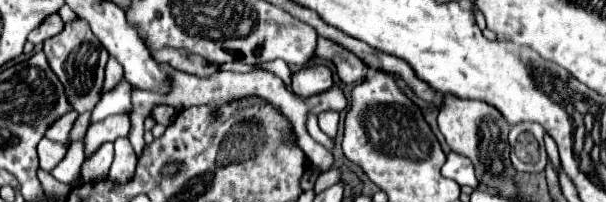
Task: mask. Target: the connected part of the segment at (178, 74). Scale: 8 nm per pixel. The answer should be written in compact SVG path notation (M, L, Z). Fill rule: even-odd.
M160 63L160 69L166 69L166 75L168 75L168 85L172 87L166 95L158 95L154 91L144 91L144 89L136 89L132 87L132 113L130 113L130 121L132 121L132 127L130 127L130 143L136 151L136 157L140 157L142 149L144 149L144 137L142 137L142 123L146 119L146 115L152 111L154 105L172 105L176 107L178 111L180 109L186 109L190 105L204 105L204 103L212 103L212 105L220 105L224 101L232 101L232 99L240 99L240 97L246 97L246 95L258 95L258 97L264 97L266 101L270 101L272 105L280 107L282 113L286 117L290 117L292 125L294 125L294 133L298 137L298 147L306 153L306 157L312 161L312 165L316 167L316 171L328 171L334 163L334 157L332 153L326 153L326 149L316 143L308 129L306 129L306 119L308 119L308 113L312 115L320 115L324 111L346 111L348 109L348 101L340 89L340 85L332 85L326 93L318 93L318 95L312 95L312 97L300 97L292 91L288 91L286 83L272 75L272 73L266 73L266 71L250 71L250 73L214 73L210 77L198 77L198 75L190 75L190 73L184 73L184 71L176 71L172 69L170 65L166 63Z

